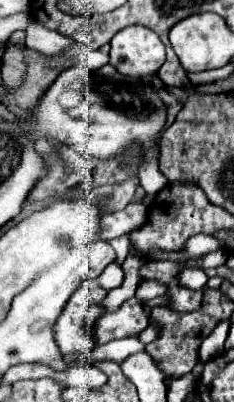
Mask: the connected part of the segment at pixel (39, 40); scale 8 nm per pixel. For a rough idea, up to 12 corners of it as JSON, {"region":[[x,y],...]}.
{"region":[[30,20],[26,40],[42,54],[72,48],[72,40]]}

